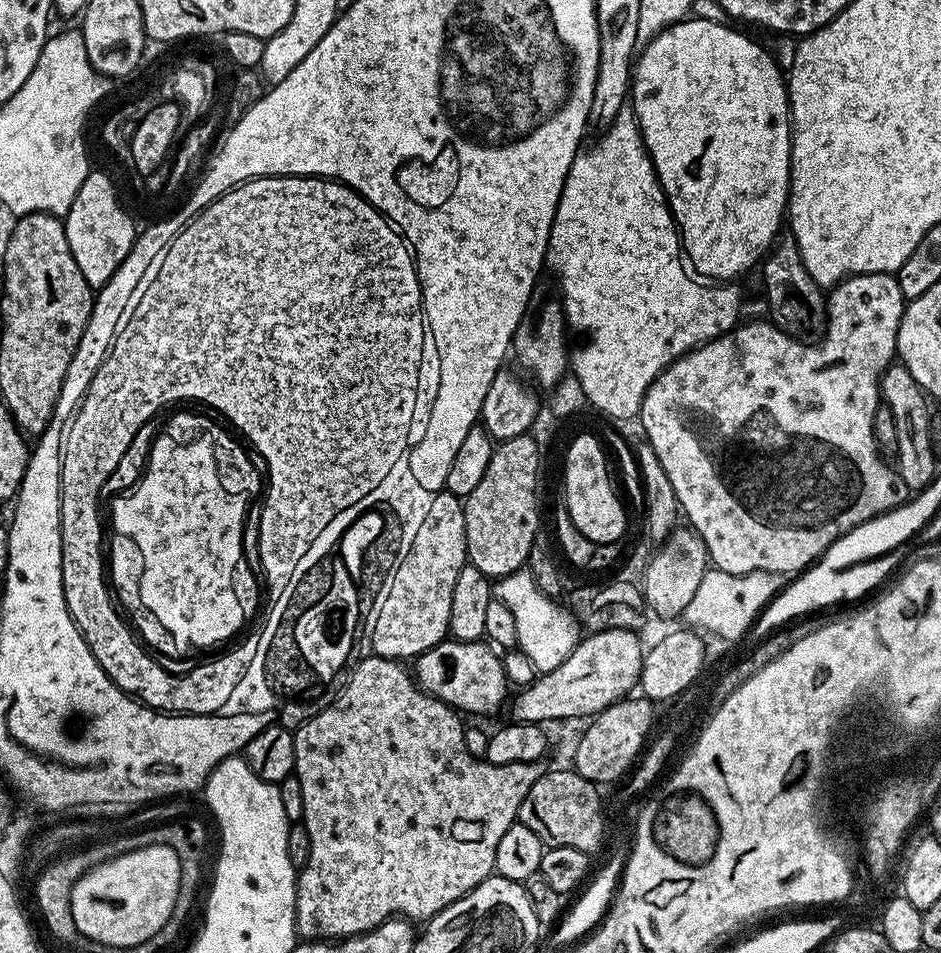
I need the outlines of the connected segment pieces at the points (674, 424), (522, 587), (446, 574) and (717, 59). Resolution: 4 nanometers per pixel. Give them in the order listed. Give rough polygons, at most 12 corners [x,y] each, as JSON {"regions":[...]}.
{"regions":[[[906,303],[744,322],[638,423],[711,567],[799,574],[909,499],[874,434]],[[529,571],[499,577],[518,648],[537,673],[558,670],[582,639]],[[433,495],[370,645],[408,662],[449,635],[463,499]],[[685,18],[643,45],[630,107],[701,277],[786,224],[785,73]]]}

